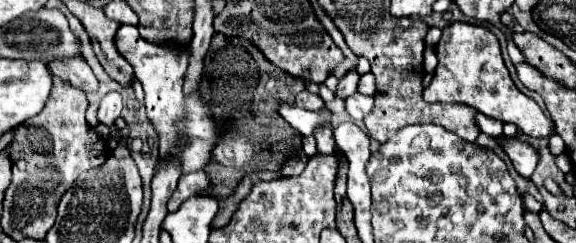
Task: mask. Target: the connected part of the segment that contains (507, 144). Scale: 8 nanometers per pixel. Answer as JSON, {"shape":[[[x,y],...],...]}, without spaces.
{"shape":[[[499,136],[495,138],[495,142],[503,148],[503,152],[511,158],[513,162],[513,168],[523,176],[523,178],[529,178],[535,168],[537,168],[537,162],[539,162],[539,150],[535,146],[531,146],[529,142],[525,140],[519,140],[519,138],[505,138],[505,136]]]}

